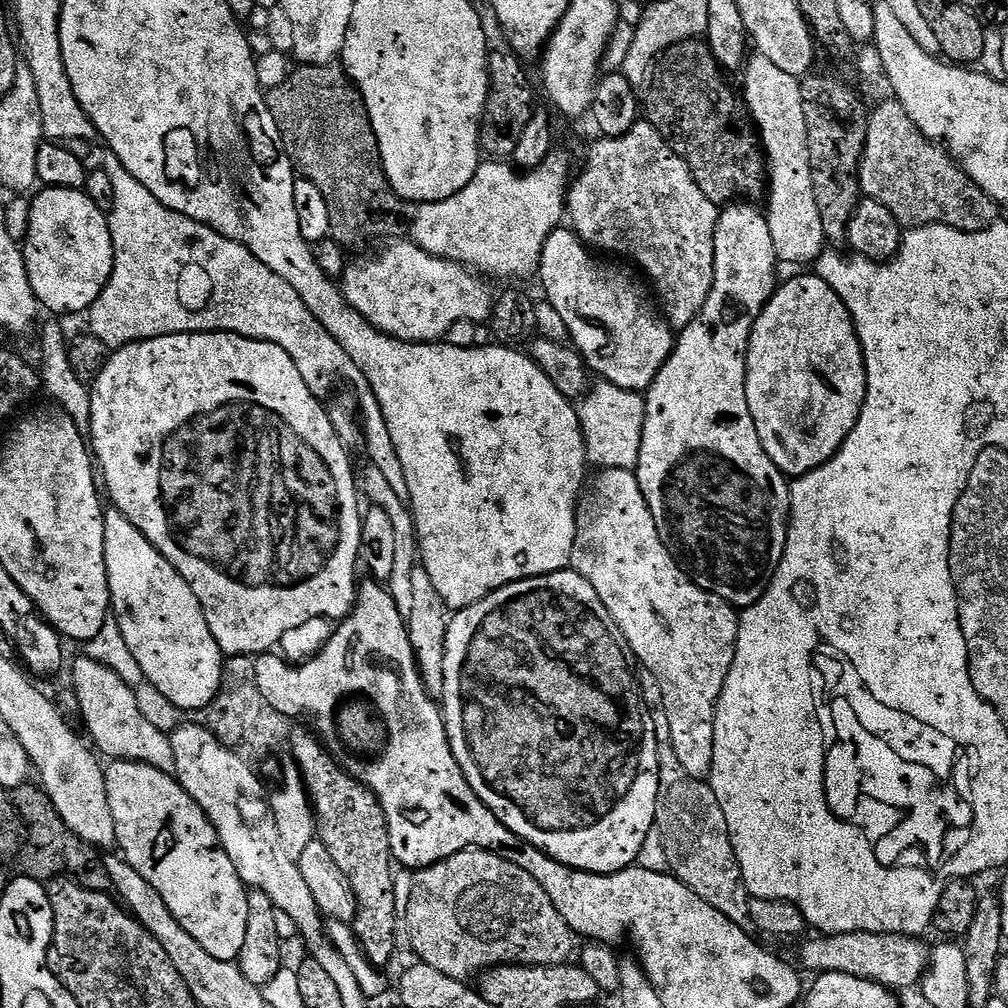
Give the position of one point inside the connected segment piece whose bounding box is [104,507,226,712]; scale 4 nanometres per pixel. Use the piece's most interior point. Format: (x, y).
(163, 623)

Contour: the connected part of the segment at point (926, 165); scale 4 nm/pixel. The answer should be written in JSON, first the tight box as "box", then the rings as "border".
{"box":[860,99,1002,232],"border":[[[887,99],[876,109],[873,107],[868,117],[866,146],[860,162],[861,193],[867,199],[882,202],[882,206],[886,206],[886,210],[894,214],[896,221],[908,230],[926,227],[928,224],[941,224],[962,232],[976,232],[994,226],[1002,216],[1000,205],[960,169],[960,165],[948,155],[946,149],[926,138],[926,134],[922,134],[918,126],[910,122],[910,114],[906,114],[906,110],[896,99]]]}

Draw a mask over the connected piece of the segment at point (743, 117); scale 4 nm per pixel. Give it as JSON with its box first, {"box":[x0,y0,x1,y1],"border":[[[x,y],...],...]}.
{"box":[642,38,766,206],"border":[[[700,38],[683,40],[659,57],[647,85],[648,93],[642,96],[643,119],[656,127],[674,154],[684,159],[702,194],[718,206],[741,198],[756,202],[766,192],[760,137],[741,93],[737,89],[735,92],[727,79],[708,43]]]}

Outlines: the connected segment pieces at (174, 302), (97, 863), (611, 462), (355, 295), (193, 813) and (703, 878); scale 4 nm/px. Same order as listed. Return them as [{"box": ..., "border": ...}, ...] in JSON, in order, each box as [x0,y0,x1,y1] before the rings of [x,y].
[{"box":[86,156,407,501],"border":[[[105,156],[102,161],[103,170],[110,174],[114,182],[114,206],[107,213],[110,238],[114,246],[114,266],[102,294],[92,303],[87,313],[86,319],[92,327],[89,328],[91,335],[102,338],[102,342],[106,342],[112,350],[136,344],[139,340],[173,336],[179,332],[228,332],[251,340],[268,341],[286,350],[294,366],[298,366],[302,382],[310,386],[317,398],[323,397],[323,392],[335,382],[337,372],[356,395],[354,404],[362,425],[362,444],[363,447],[368,447],[368,460],[371,465],[382,470],[398,498],[407,501],[406,474],[402,471],[398,450],[394,450],[394,438],[390,438],[382,406],[370,382],[362,374],[354,358],[346,354],[346,350],[330,336],[322,322],[318,322],[318,318],[314,318],[307,309],[306,302],[298,298],[294,286],[290,286],[290,282],[286,282],[284,278],[278,278],[278,274],[274,274],[270,266],[262,266],[262,262],[258,262],[258,258],[250,254],[246,246],[218,234],[208,224],[194,222],[194,218],[187,218],[162,206],[162,202],[158,202],[158,198],[154,198],[154,194],[150,194],[150,190],[146,190],[146,186],[142,186],[142,182],[138,182],[138,178],[134,178],[134,174],[130,174],[130,170],[126,170],[126,166],[122,166],[116,156]]]},{"box":[10,782,112,892],"border":[[[26,782],[22,786],[11,789],[10,795],[12,805],[20,811],[20,819],[26,825],[27,835],[29,837],[32,835],[32,848],[36,851],[37,858],[40,859],[40,864],[28,864],[25,868],[22,868],[23,875],[39,878],[44,882],[53,880],[56,876],[67,876],[82,885],[82,887],[89,888],[95,892],[108,892],[112,888],[110,874],[104,865],[104,856],[101,849],[86,843],[82,838],[78,838],[78,834],[74,834],[70,830],[70,826],[66,826],[66,822],[62,822],[54,802],[50,802],[47,792],[44,791],[39,783]]]},{"box":[579,382,645,471],"border":[[[607,382],[593,383],[583,400],[579,401],[580,429],[589,465],[593,469],[617,468],[633,471],[642,450],[645,397],[638,392],[622,390]]]},{"box":[342,242,496,344],"border":[[[392,242],[385,248],[388,248],[385,252],[380,252],[369,260],[349,263],[342,277],[342,291],[349,306],[358,310],[358,314],[362,314],[362,318],[366,318],[366,322],[370,322],[378,331],[385,332],[396,340],[405,340],[408,344],[430,344],[443,341],[450,328],[462,319],[477,324],[491,319],[496,296],[483,277],[453,260],[431,256],[411,242]]]},{"box":[104,760,249,961],"border":[[[113,760],[105,767],[104,777],[106,798],[110,798],[110,814],[114,814],[119,855],[134,866],[134,870],[138,870],[138,874],[158,890],[158,894],[162,894],[162,902],[170,906],[170,914],[178,918],[182,930],[186,930],[186,934],[190,934],[206,954],[219,960],[239,961],[242,941],[246,938],[249,889],[242,882],[238,870],[234,870],[234,862],[230,862],[230,854],[226,854],[220,844],[210,818],[206,818],[198,802],[186,794],[173,773],[137,760]]]},{"box":[639,671,751,929],"border":[[[645,671],[639,673],[639,678],[644,707],[648,710],[648,719],[654,726],[658,742],[660,785],[654,828],[662,834],[662,842],[666,846],[668,872],[694,890],[702,902],[710,902],[710,906],[726,914],[730,922],[747,929],[751,921],[750,897],[738,866],[738,858],[734,854],[734,846],[730,842],[726,814],[722,814],[722,806],[711,783],[690,778],[686,770],[682,770],[682,762],[678,762],[678,754],[674,754],[674,746],[670,742],[670,722],[666,719],[666,706],[662,702],[658,678]]]}]

